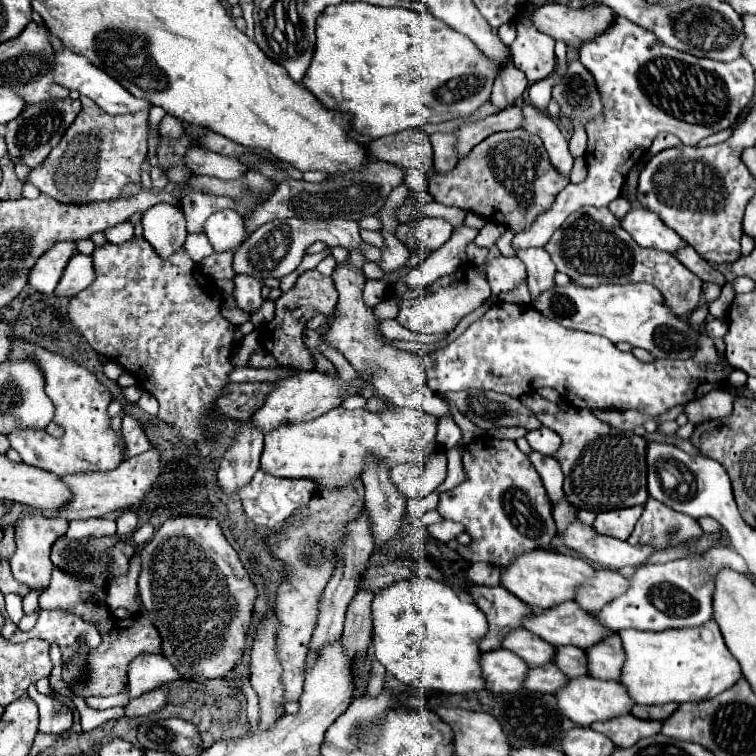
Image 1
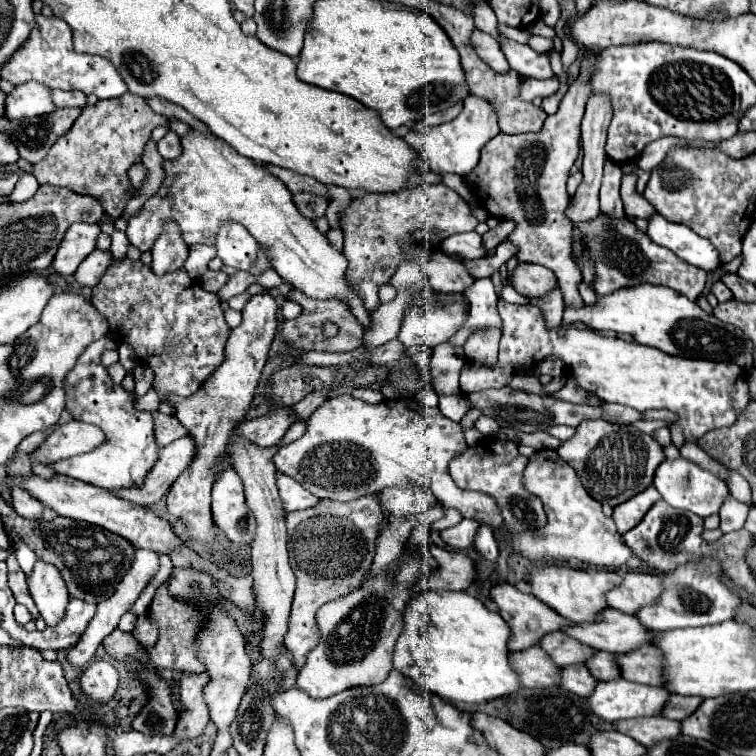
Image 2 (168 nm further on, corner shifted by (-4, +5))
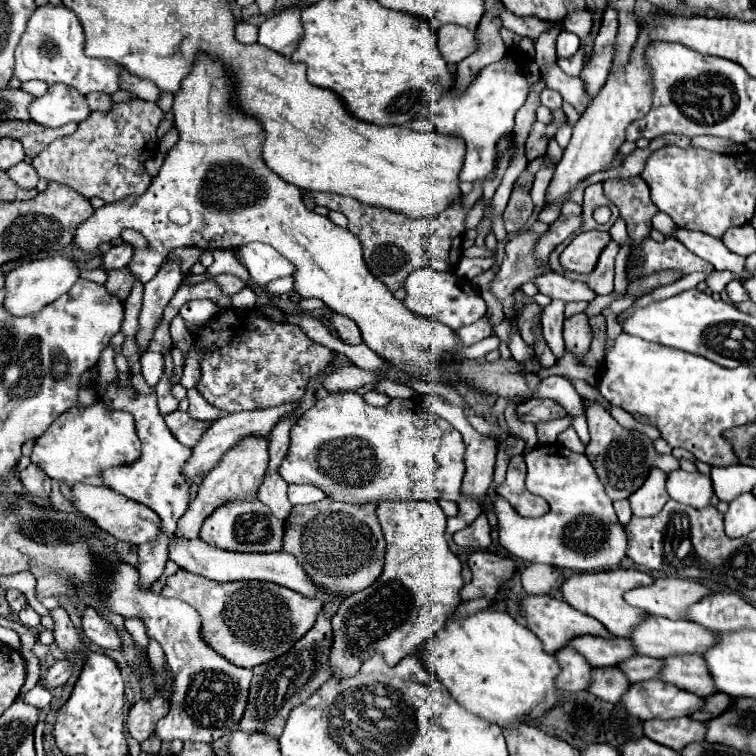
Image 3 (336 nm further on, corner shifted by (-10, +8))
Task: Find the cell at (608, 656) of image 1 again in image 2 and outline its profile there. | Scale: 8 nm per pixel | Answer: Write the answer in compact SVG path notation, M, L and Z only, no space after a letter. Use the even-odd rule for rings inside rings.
M642 646L628 654L618 654L622 676L630 682L662 686L662 654L654 646Z

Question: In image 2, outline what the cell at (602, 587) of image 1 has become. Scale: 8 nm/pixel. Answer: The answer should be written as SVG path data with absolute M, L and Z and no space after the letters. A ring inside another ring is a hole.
M626 572L624 582L606 594L610 608L626 614L638 612L642 606L658 602L662 592L662 576L648 572Z

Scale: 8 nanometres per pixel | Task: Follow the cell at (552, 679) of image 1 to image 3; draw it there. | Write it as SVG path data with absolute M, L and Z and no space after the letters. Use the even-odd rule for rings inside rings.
M594 667L592 669L592 681L588 685L588 691L608 703L618 703L620 695L624 693L624 687L628 687L628 679L616 671L616 667Z

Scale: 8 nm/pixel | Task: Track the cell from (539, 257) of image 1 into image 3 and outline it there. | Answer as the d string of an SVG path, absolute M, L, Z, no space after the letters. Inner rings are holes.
M554 299L550 305L542 311L542 331L548 347L560 359L564 355L564 339L562 339L562 323L564 323L564 307L566 301Z

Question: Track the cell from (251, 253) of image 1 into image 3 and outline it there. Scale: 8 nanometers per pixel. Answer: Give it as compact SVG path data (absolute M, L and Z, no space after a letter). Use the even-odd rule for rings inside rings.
M430 267L416 269L416 271L412 271L412 275L406 277L404 291L406 291L406 297L402 303L408 311L412 311L414 315L424 317L424 319L436 319L442 325L450 327L452 331L458 331L464 325L472 325L486 315L486 303L474 291L472 283L466 279L460 279L456 273L450 273L450 271L438 273Z

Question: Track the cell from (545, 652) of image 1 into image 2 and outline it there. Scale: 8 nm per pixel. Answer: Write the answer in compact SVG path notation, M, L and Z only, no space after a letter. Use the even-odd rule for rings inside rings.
M550 632L540 640L540 648L544 648L552 660L558 666L570 666L570 664L584 664L590 654L594 654L594 648L570 638L564 632Z

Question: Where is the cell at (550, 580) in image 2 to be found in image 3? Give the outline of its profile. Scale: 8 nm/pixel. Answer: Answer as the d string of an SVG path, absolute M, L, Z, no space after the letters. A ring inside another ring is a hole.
M614 569L614 571L600 571L600 573L574 573L570 575L562 587L562 599L572 605L574 609L578 609L580 613L586 613L594 619L598 619L612 635L616 637L628 637L628 631L632 631L632 623L640 621L640 615L644 611L628 605L622 595L624 591L632 589L632 587L640 587L640 585L648 585L652 583L652 577L644 571L638 569Z

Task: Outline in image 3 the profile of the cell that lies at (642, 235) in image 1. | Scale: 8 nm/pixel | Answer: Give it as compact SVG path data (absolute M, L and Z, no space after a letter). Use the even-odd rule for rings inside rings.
M676 227L674 233L672 233L672 237L678 239L694 255L698 255L698 257L706 259L708 263L712 263L716 271L728 269L728 271L740 275L742 279L746 279L744 257L732 253L720 239L716 239L716 237L708 235L708 233L686 229L686 227Z

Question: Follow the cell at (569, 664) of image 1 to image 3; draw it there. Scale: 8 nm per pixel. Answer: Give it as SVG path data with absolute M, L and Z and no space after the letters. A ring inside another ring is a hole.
M634 655L626 661L622 661L618 665L618 669L622 669L622 673L632 681L646 681L646 679L654 679L656 671L660 671L660 659L652 659L652 657L644 657L644 655Z

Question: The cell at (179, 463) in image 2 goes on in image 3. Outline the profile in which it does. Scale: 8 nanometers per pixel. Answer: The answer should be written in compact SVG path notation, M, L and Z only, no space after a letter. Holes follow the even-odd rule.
M286 403L284 407L276 407L276 409L272 407L272 409L268 409L268 411L260 409L260 411L228 413L228 415L224 415L224 417L212 421L210 429L200 437L200 441L196 443L196 447L192 447L192 455L190 455L188 461L184 463L182 475L184 475L188 481L194 479L194 477L198 477L198 475L200 475L200 477L206 475L206 473L214 467L214 463L218 463L220 455L224 455L224 451L226 451L228 447L234 447L244 435L268 435L268 433L272 431L272 427L274 427L282 417L286 417L286 415L290 415L290 413L294 411L294 407L296 407L296 405Z

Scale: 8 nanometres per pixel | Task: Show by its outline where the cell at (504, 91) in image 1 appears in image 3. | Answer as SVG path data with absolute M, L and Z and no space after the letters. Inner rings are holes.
M440 25L438 27L438 47L450 63L458 63L478 49L476 31L460 25Z

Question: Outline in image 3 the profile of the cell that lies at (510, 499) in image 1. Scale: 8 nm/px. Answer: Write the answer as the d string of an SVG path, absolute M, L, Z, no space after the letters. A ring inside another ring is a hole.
M514 455L510 459L506 479L496 487L496 493L502 495L522 517L542 517L548 513L548 503L542 497L536 497L524 489L526 463L524 455Z

